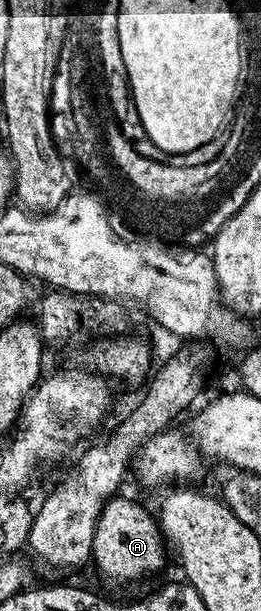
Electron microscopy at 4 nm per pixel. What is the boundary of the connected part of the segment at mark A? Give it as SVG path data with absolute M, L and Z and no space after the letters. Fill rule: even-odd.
M115 495L105 503L96 521L92 564L114 584L128 584L160 571L168 557L168 550L155 517L142 505Z

